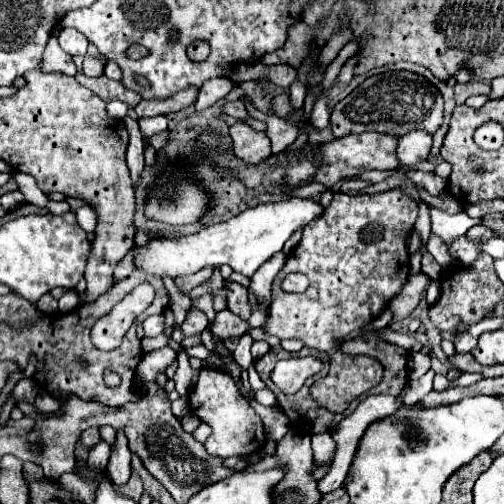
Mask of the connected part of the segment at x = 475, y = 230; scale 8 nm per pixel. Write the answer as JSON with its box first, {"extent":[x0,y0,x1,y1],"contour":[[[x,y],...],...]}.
{"extent":[466,225,496,241],"contour":[[[478,225],[478,227],[472,227],[472,229],[466,233],[466,237],[472,239],[472,241],[488,241],[488,239],[496,237],[496,233],[494,233],[492,229],[484,227],[484,225]]]}

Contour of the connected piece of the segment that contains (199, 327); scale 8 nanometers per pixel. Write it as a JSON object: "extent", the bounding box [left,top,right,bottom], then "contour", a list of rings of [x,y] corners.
{"extent":[182,307,210,337],"contour":[[[192,307],[190,315],[186,317],[186,321],[184,321],[184,325],[182,325],[182,333],[184,333],[186,337],[192,337],[192,335],[198,335],[198,337],[200,337],[208,325],[210,325],[210,321],[206,319],[206,315],[204,315],[200,309]]]}

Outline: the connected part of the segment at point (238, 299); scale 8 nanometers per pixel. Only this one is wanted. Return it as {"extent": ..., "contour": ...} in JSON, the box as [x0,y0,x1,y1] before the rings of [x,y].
{"extent":[224,279,250,321],"contour":[[[224,279],[224,289],[228,293],[228,309],[236,315],[240,315],[244,321],[248,321],[250,317],[250,307],[248,307],[248,293],[242,285],[238,285],[236,281],[230,281],[230,279]]]}

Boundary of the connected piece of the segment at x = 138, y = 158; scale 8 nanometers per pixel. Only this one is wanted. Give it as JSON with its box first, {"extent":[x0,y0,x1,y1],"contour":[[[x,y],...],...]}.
{"extent":[124,116,144,187],"contour":[[[129,116],[124,117],[124,125],[128,133],[130,133],[130,145],[126,151],[126,163],[134,181],[134,187],[138,185],[142,171],[144,171],[144,147],[142,147],[142,133],[138,127],[138,121]]]}

